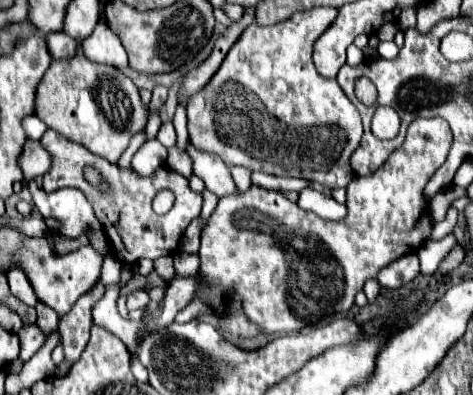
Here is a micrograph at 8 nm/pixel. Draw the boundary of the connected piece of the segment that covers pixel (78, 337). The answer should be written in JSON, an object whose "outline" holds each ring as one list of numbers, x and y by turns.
{"outline":[[101,279,97,281,97,285,93,289,89,289,89,293,83,293,77,299,77,305,73,305,73,309,69,311,69,317,65,315,59,321,59,333,61,333,61,345,65,351,65,359,63,363,55,369,55,377,65,377,71,369,71,365,77,361,77,357,81,357,81,351,85,349,87,341,89,341,89,329,91,329,91,307,103,297,103,283]]}

